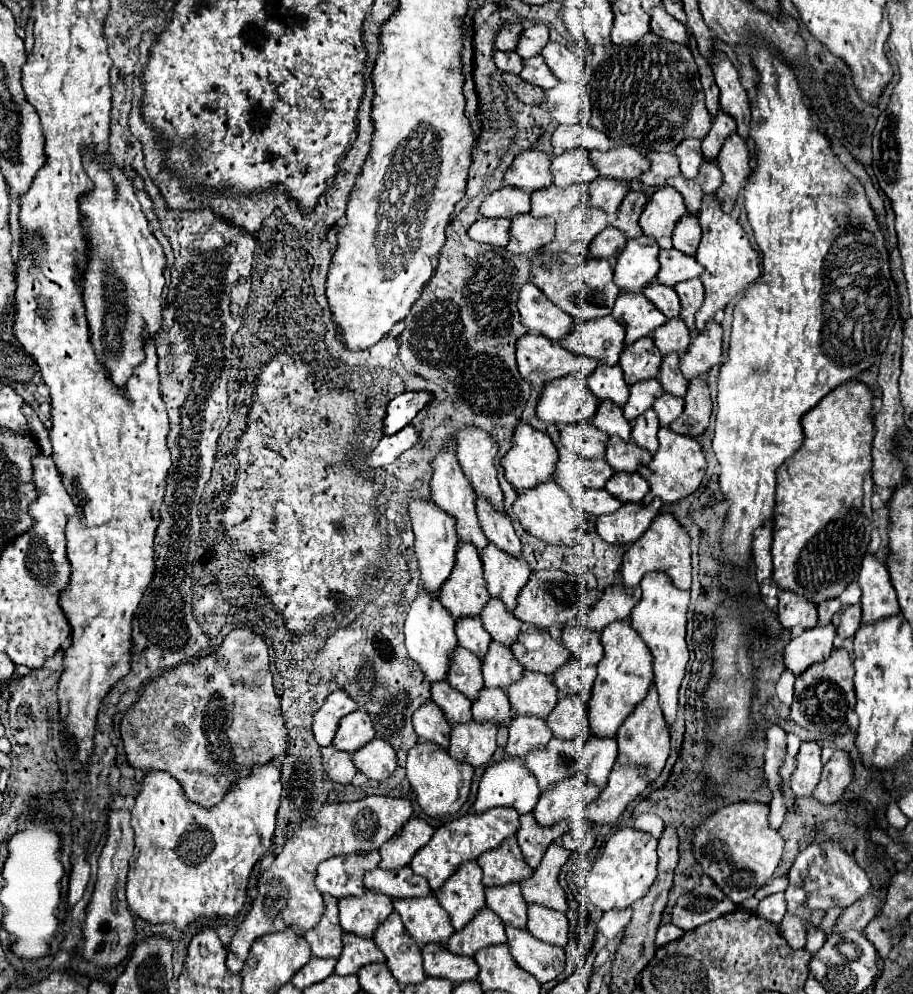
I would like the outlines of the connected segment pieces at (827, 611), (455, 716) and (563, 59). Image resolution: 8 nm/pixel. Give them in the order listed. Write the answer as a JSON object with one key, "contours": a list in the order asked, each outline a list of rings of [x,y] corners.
{"contours":[[[[831,598],[829,602],[821,602],[821,606],[817,606],[817,610],[819,610],[819,622],[821,624],[829,624],[831,620],[833,620],[833,616],[841,610],[841,600],[839,598]]],[[[435,682],[431,686],[431,700],[443,710],[445,718],[451,724],[465,724],[473,720],[471,702],[457,690],[453,690],[449,682]]],[[[549,42],[541,50],[541,56],[545,58],[549,70],[561,82],[575,82],[575,80],[579,80],[585,74],[585,66],[581,64],[581,60],[559,42]]]]}

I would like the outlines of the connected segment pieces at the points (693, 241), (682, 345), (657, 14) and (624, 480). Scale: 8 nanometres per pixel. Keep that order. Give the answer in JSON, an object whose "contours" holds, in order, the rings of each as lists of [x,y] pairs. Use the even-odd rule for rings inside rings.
{"contours":[[[[685,214],[673,230],[673,246],[689,256],[695,256],[699,240],[701,240],[701,226],[697,222],[697,216]]],[[[675,318],[675,320],[667,320],[661,328],[655,330],[653,342],[661,354],[675,352],[681,356],[689,348],[691,336],[689,336],[685,322],[681,322],[681,318]]],[[[659,6],[659,8],[655,8],[651,12],[651,32],[657,34],[659,38],[677,42],[681,46],[689,44],[689,30],[687,30],[687,26],[677,22],[671,14],[667,14],[663,6]]],[[[613,474],[605,484],[605,490],[615,496],[619,502],[641,502],[649,492],[649,484],[639,474]]]]}

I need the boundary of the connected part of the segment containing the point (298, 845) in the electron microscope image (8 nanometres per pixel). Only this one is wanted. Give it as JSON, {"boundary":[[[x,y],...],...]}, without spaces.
{"boundary":[[[369,796],[357,802],[329,804],[323,806],[315,818],[309,818],[301,824],[295,838],[287,840],[281,854],[273,860],[273,866],[259,878],[259,896],[253,900],[253,906],[245,920],[239,924],[227,954],[227,968],[233,974],[239,974],[249,948],[253,942],[271,932],[285,932],[289,926],[301,936],[305,930],[311,930],[321,920],[325,910],[323,898],[315,888],[315,876],[319,862],[331,856],[345,854],[369,854],[379,850],[387,838],[393,838],[411,818],[413,808],[409,800],[389,798],[389,796]]]}

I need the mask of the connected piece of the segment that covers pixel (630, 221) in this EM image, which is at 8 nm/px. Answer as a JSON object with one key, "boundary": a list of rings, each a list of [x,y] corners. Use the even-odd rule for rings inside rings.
{"boundary":[[[629,190],[627,196],[623,198],[621,206],[619,206],[619,212],[617,212],[617,218],[615,218],[613,226],[617,230],[621,230],[629,240],[639,238],[643,234],[641,226],[639,226],[639,216],[643,212],[645,202],[647,202],[647,196],[643,192]]]}

